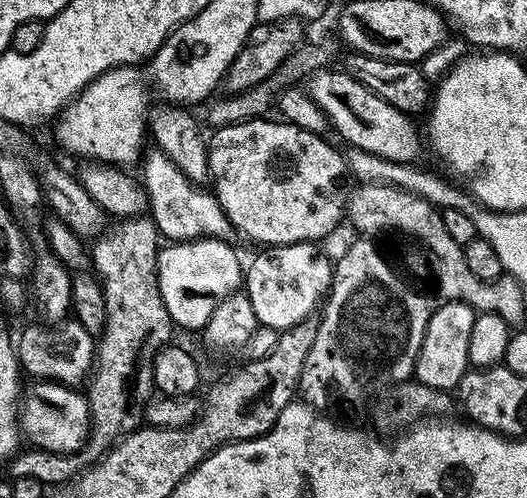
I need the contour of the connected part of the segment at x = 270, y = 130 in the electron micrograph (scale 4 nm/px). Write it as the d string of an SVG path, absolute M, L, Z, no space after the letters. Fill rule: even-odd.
M278 118L270 119L245 120L219 128L209 137L212 191L231 225L237 231L239 228L248 239L259 240L262 246L322 242L346 216L346 157L322 140L319 133L300 130L300 126L292 126Z

